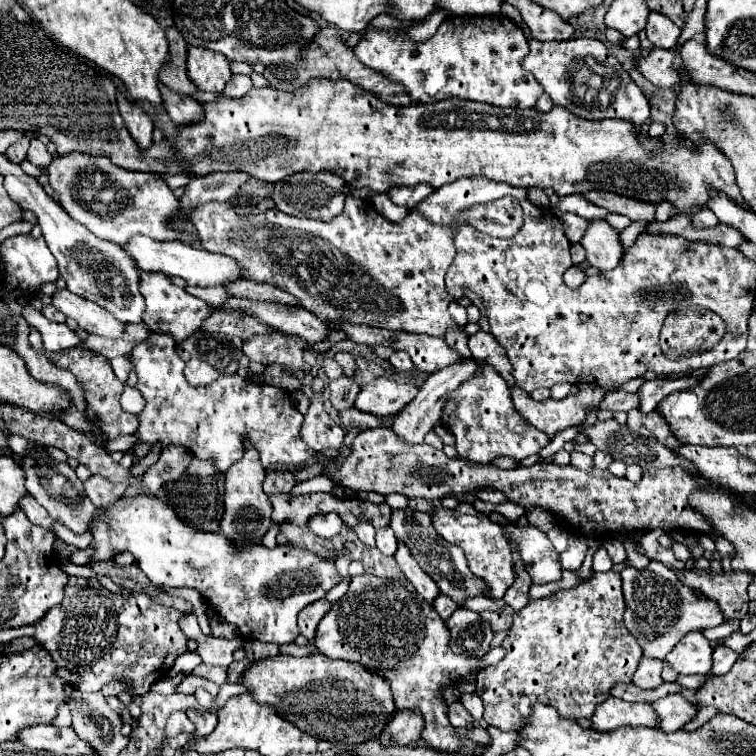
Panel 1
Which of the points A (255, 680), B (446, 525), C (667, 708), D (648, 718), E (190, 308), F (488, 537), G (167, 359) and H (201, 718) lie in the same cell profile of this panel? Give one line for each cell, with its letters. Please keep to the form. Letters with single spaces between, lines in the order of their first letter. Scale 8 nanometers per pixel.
A
B F
C
D
E
G
H

